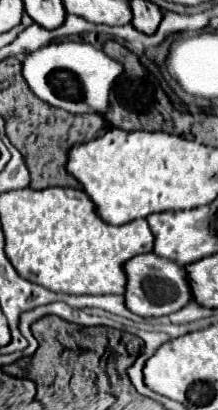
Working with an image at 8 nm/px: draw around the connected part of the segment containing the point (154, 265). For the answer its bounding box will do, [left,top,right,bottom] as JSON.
[125,254,193,318]

